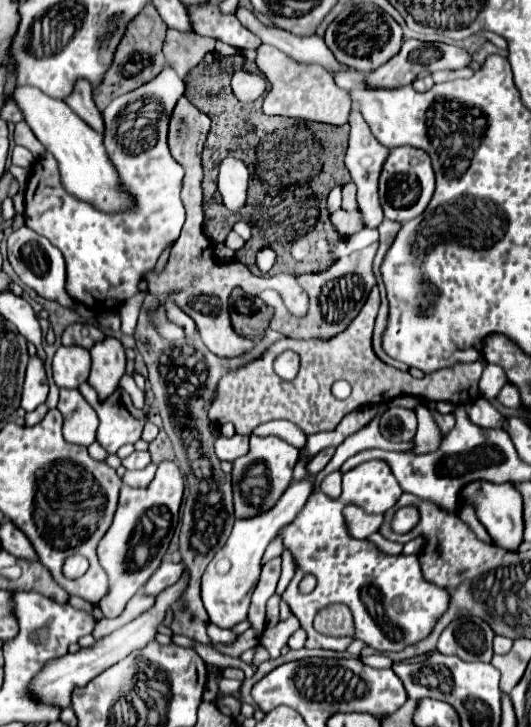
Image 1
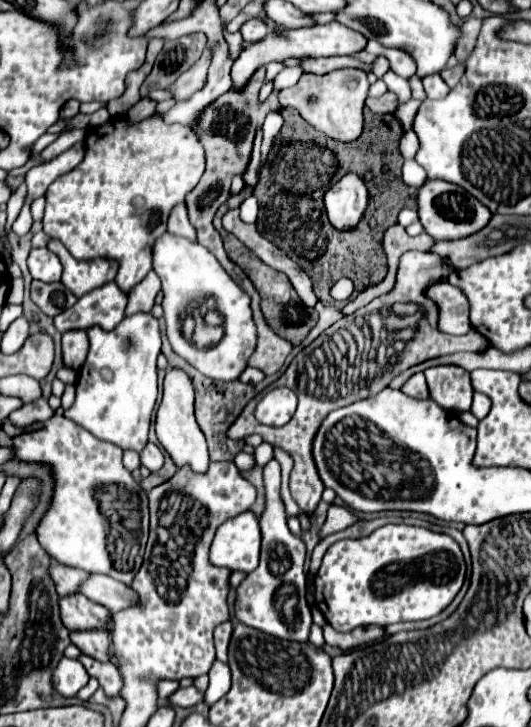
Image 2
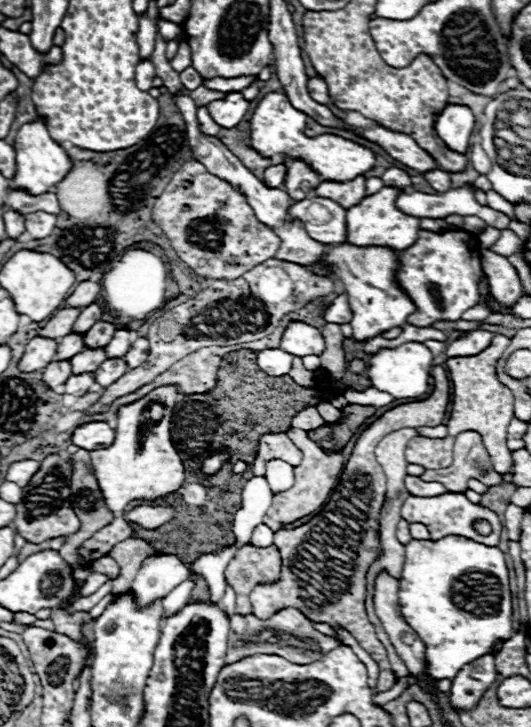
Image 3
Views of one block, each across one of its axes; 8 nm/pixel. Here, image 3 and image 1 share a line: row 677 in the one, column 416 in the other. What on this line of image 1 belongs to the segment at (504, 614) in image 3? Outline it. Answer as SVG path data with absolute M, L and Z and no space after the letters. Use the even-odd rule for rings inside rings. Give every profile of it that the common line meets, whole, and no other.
M418 408L418 430L416 436L412 438L412 454L428 454L428 452L436 452L440 448L444 440L442 430L438 428L436 420L432 418L432 414L428 412L428 408Z

